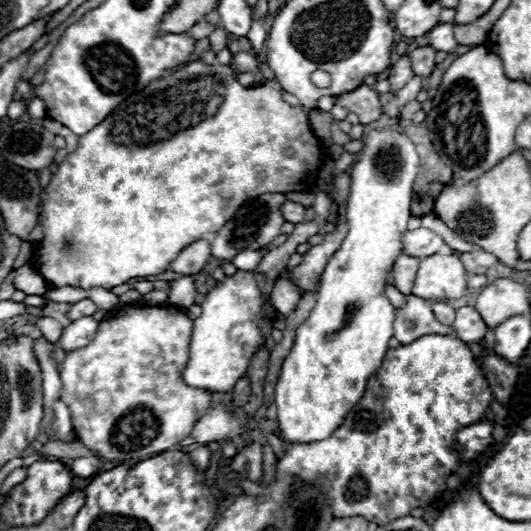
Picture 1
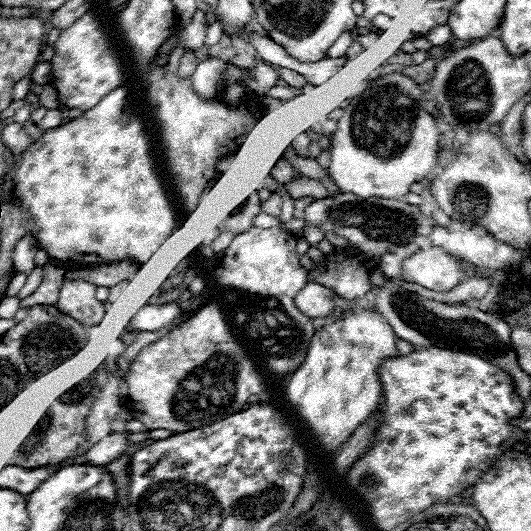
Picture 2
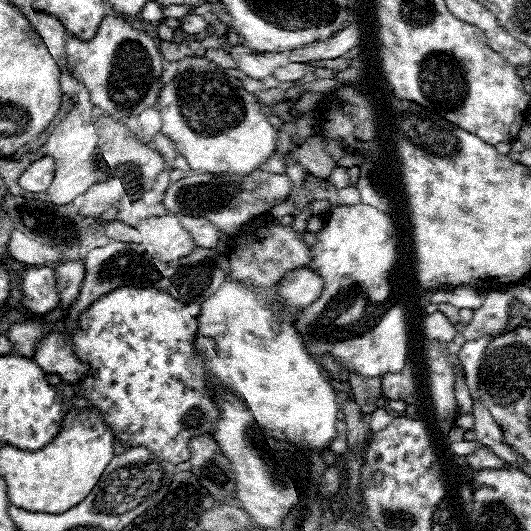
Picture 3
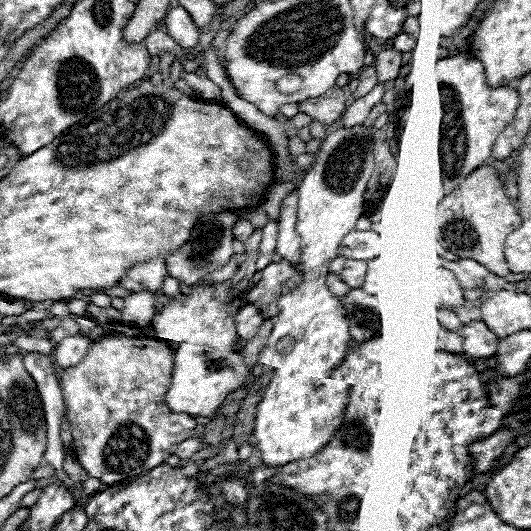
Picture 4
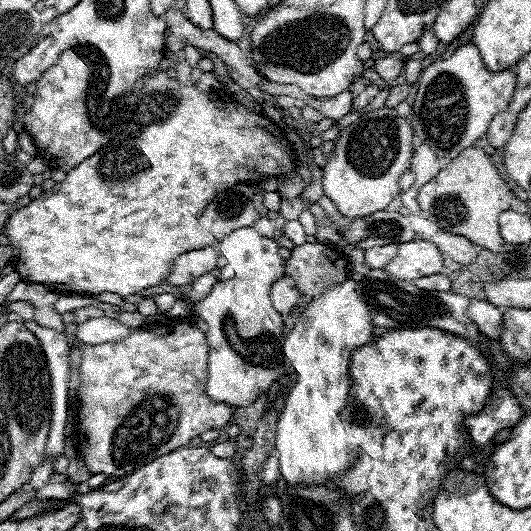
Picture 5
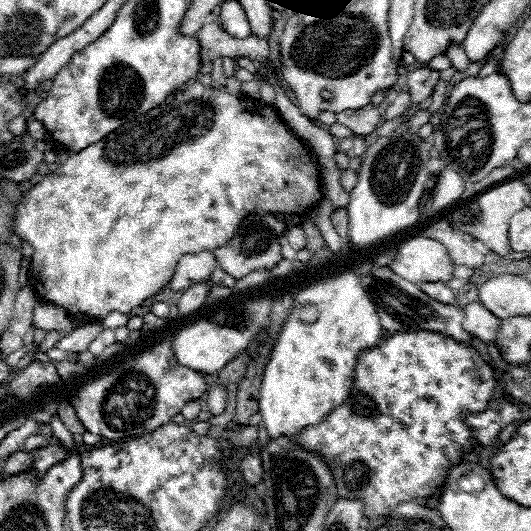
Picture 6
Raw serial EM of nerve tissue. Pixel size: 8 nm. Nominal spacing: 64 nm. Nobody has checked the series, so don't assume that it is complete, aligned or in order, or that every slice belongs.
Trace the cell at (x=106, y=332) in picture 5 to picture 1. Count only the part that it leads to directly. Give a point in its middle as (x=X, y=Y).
(x=77, y=334)

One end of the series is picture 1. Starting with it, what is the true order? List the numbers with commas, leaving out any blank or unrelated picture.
1, 4, 6, 5, 3, 2

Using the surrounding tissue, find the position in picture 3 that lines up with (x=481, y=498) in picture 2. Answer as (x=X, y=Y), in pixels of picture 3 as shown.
(x=105, y=452)

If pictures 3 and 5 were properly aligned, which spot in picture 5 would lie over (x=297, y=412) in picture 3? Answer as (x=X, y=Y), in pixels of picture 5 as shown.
(x=308, y=459)

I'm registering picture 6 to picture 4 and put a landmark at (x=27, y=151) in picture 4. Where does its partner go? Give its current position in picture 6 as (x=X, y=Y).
(x=78, y=149)

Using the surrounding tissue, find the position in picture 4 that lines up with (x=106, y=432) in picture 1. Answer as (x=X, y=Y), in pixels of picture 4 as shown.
(x=103, y=455)

